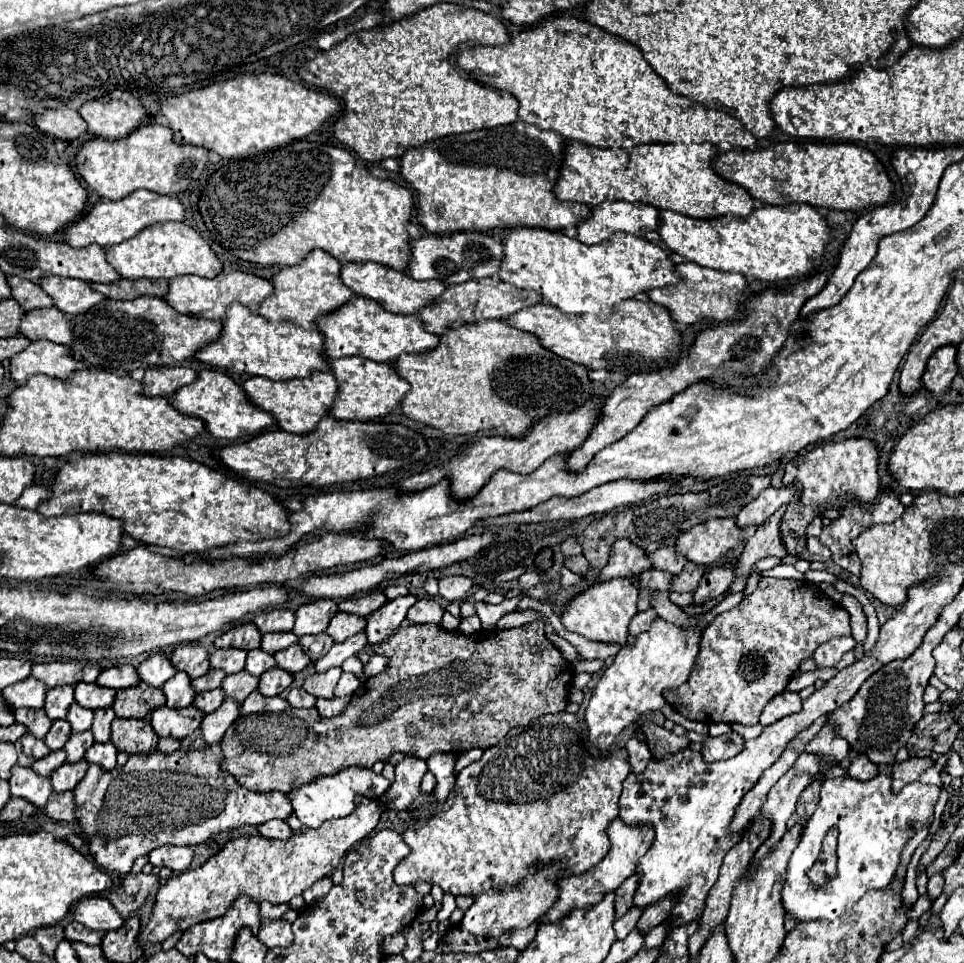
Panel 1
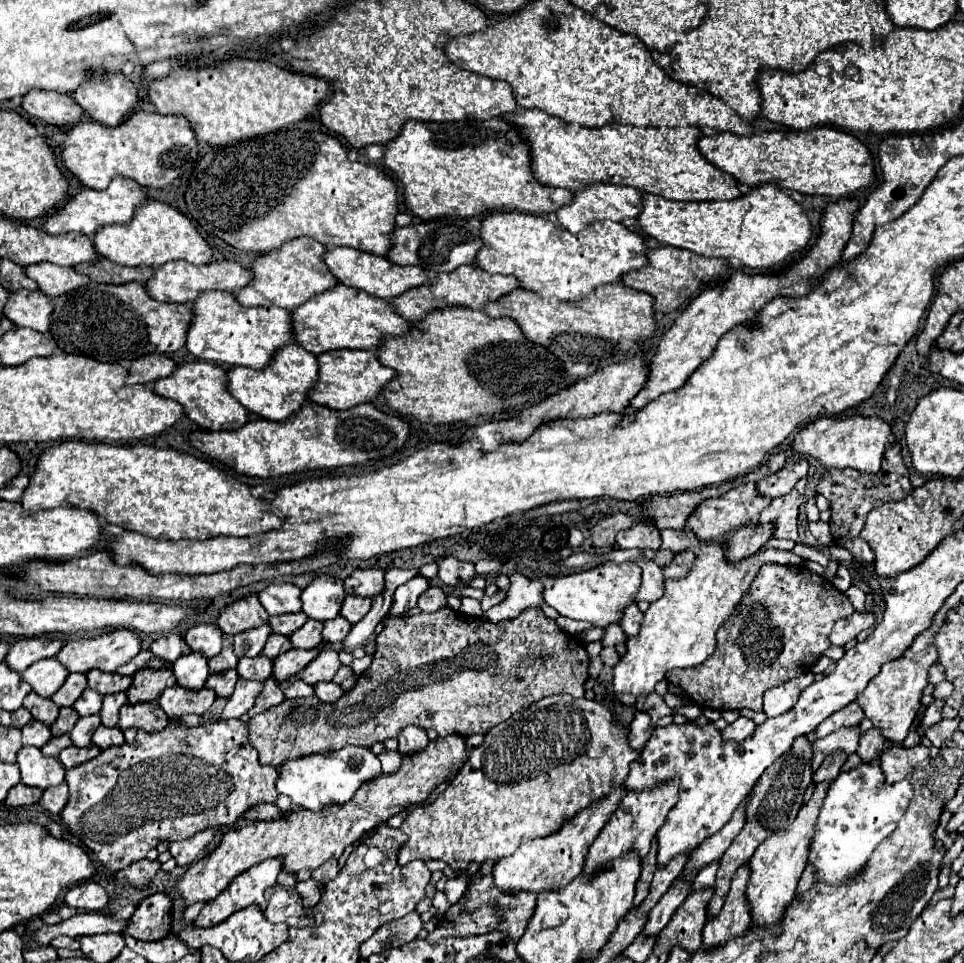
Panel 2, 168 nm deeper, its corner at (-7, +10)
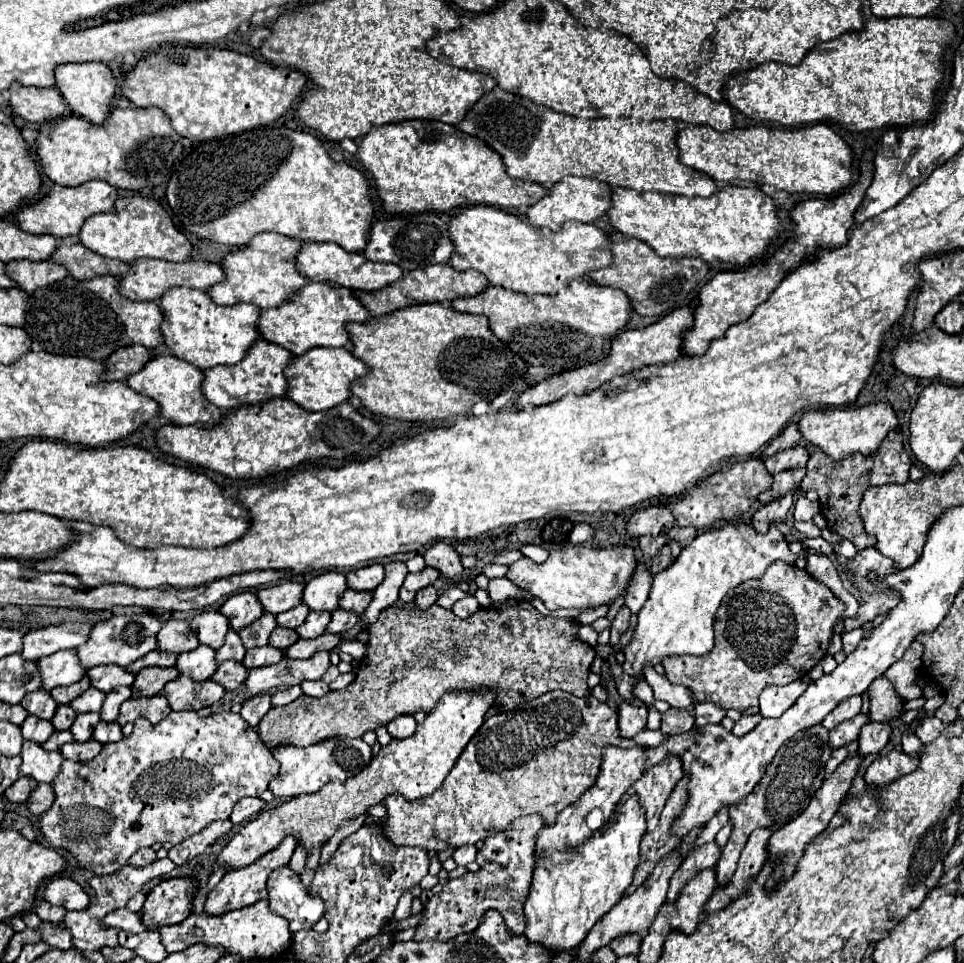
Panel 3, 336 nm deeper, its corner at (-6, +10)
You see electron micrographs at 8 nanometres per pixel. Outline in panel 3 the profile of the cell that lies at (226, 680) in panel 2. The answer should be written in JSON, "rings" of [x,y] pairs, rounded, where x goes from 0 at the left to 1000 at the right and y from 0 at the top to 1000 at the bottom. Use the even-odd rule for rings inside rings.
{"rings":[[[235,685],[235,687],[227,690],[227,694],[219,702],[219,706],[227,708],[235,717],[244,717],[244,714],[248,714],[256,706],[256,694],[252,692],[252,687]]]}

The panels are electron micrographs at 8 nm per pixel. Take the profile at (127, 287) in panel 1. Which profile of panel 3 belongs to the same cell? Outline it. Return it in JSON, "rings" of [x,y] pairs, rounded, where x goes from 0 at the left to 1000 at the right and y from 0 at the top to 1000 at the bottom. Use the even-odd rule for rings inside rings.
{"rings":[[[70,245],[70,247],[61,249],[59,258],[53,264],[53,270],[67,276],[70,282],[80,291],[92,291],[92,289],[105,287],[105,285],[123,287],[134,280],[134,276],[126,270],[101,266],[99,262],[88,258],[80,249],[80,245]]]}

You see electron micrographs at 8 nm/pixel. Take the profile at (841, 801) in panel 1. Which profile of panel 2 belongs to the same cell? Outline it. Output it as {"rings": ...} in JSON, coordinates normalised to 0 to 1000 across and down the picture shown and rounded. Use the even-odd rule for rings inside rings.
{"rings":[[[892,793],[890,798],[882,802],[871,802],[869,808],[861,814],[859,825],[855,829],[855,835],[851,839],[849,854],[844,856],[844,870],[840,874],[840,885],[838,885],[838,899],[844,901],[844,912],[849,916],[857,916],[863,920],[873,920],[882,918],[894,903],[900,899],[907,883],[913,879],[915,872],[919,872],[932,852],[938,847],[944,831],[948,829],[948,816],[942,808],[929,814],[919,814],[917,804],[911,793]]]}

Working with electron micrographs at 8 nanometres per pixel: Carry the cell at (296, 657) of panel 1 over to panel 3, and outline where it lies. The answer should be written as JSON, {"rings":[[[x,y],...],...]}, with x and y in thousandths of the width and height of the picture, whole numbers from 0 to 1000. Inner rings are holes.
{"rings":[[[321,636],[318,644],[308,652],[308,658],[312,663],[329,663],[337,656],[341,644],[343,644],[341,636]]]}

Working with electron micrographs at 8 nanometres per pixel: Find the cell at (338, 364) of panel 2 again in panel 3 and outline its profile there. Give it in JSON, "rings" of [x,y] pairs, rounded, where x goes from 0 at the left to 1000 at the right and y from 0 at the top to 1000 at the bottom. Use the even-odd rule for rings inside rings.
{"rings":[[[323,361],[312,370],[304,370],[300,380],[296,382],[298,407],[296,413],[304,415],[308,422],[321,428],[341,426],[358,415],[362,415],[362,399],[370,390],[379,390],[383,384],[377,376],[372,376],[360,361]]]}

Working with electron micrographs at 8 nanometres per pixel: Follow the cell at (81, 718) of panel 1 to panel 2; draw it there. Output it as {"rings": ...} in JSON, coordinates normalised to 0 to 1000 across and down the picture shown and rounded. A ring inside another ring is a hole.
{"rings":[[[89,714],[85,719],[85,723],[77,729],[77,737],[83,741],[83,744],[95,744],[95,741],[102,741],[106,735],[106,723],[102,719],[98,719],[95,714]]]}

